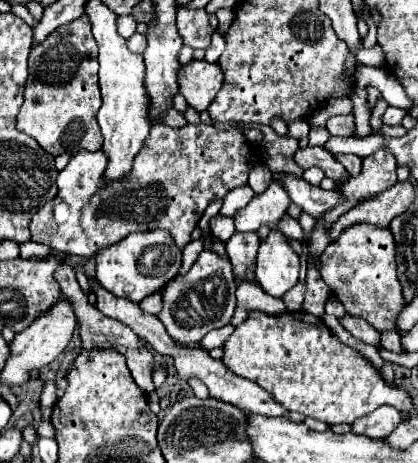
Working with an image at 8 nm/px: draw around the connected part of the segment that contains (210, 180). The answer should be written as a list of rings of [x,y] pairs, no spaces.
[[[167,124],[151,126],[149,136],[145,138],[143,148],[135,156],[133,170],[125,180],[113,182],[109,186],[103,184],[103,170],[107,164],[107,156],[103,150],[97,152],[77,152],[65,170],[59,172],[57,196],[47,202],[31,220],[31,240],[37,244],[49,246],[57,254],[71,254],[71,256],[85,256],[91,258],[97,250],[117,244],[131,232],[145,232],[163,228],[169,230],[173,240],[179,248],[185,248],[191,240],[191,232],[197,228],[207,204],[213,196],[223,198],[229,190],[247,184],[247,176],[251,172],[251,152],[253,146],[247,144],[245,136],[235,130],[217,130],[215,126],[207,124],[187,124],[185,128],[171,128]]]

